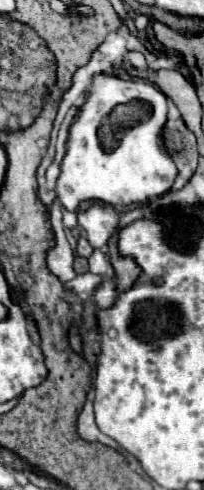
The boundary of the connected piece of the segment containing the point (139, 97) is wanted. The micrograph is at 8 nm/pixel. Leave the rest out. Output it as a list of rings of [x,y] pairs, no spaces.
[[[109,70],[95,74],[69,126],[67,152],[61,160],[61,174],[57,180],[57,198],[61,204],[69,210],[77,210],[85,200],[129,206],[169,192],[177,170],[159,138],[165,120],[167,98],[151,82],[125,80]]]

